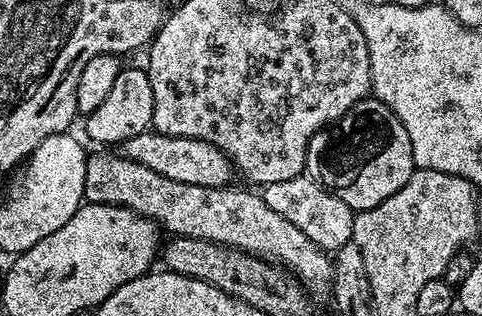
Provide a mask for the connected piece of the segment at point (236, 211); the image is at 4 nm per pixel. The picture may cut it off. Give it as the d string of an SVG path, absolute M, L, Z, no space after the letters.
M100 150L95 154L89 155L86 162L86 182L84 183L84 199L90 204L109 204L110 206L122 206L123 208L129 208L134 210L138 215L150 218L158 225L165 233L172 236L189 236L190 238L198 238L199 240L209 240L215 244L220 244L224 248L237 248L243 252L249 252L252 256L260 256L264 260L271 260L273 262L279 262L283 267L287 268L297 280L303 282L306 285L307 291L311 293L313 297L329 295L332 286L332 262L329 253L322 251L318 246L314 246L314 242L310 242L310 238L306 238L306 234L302 234L302 230L298 230L298 226L292 225L290 222L286 222L286 218L282 218L282 214L276 213L274 210L270 210L270 206L266 206L263 195L257 194L256 196L247 187L236 188L237 186L229 186L227 188L211 188L210 186L190 186L186 182L174 182L174 178L162 178L162 174L154 174L154 170L150 170L150 166L142 166L140 162L134 162L130 158L126 158L122 154L114 153L112 150Z

